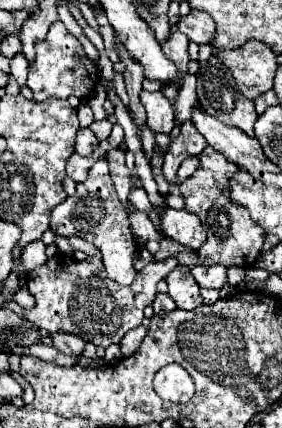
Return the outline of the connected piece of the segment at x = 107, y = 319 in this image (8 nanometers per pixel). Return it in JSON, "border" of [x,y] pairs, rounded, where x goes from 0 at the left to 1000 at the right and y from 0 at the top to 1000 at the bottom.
{"border":[[[199,596],[174,603],[149,624],[106,633],[92,643],[92,671],[128,694],[128,717],[92,727],[92,741],[163,769],[177,783],[191,778],[255,778],[284,783],[312,801],[340,811],[383,811],[397,801],[426,801],[426,792],[475,764],[489,764],[511,745],[511,717],[525,717],[560,680],[553,666],[631,619],[624,600],[596,600],[589,610],[532,614],[489,633],[475,661],[461,671],[433,671],[383,652],[376,629],[362,624],[362,605],[312,600],[298,610],[270,610],[241,596]]]}

